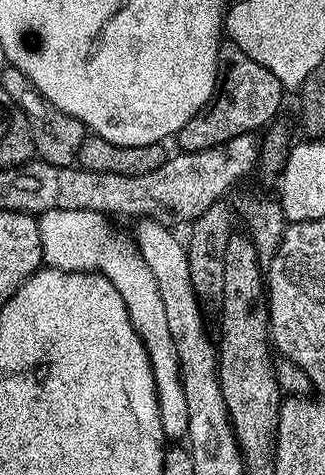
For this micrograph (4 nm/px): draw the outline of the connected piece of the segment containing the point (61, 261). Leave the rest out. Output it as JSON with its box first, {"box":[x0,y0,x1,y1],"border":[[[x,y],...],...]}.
{"box":[38,211,188,443],"border":[[[48,211],[38,217],[40,227],[40,243],[42,244],[42,259],[47,266],[62,269],[66,273],[85,273],[100,271],[116,287],[116,291],[124,299],[126,310],[134,330],[142,337],[146,344],[146,354],[150,356],[150,365],[154,368],[154,381],[160,386],[160,400],[158,410],[160,421],[164,427],[164,435],[171,442],[182,443],[187,440],[188,431],[188,399],[184,399],[182,386],[182,368],[178,362],[178,352],[172,343],[172,335],[168,331],[168,315],[166,314],[166,298],[160,295],[158,283],[148,263],[138,252],[138,246],[133,240],[125,241],[122,237],[106,237],[110,225],[107,214],[96,211]]]}

